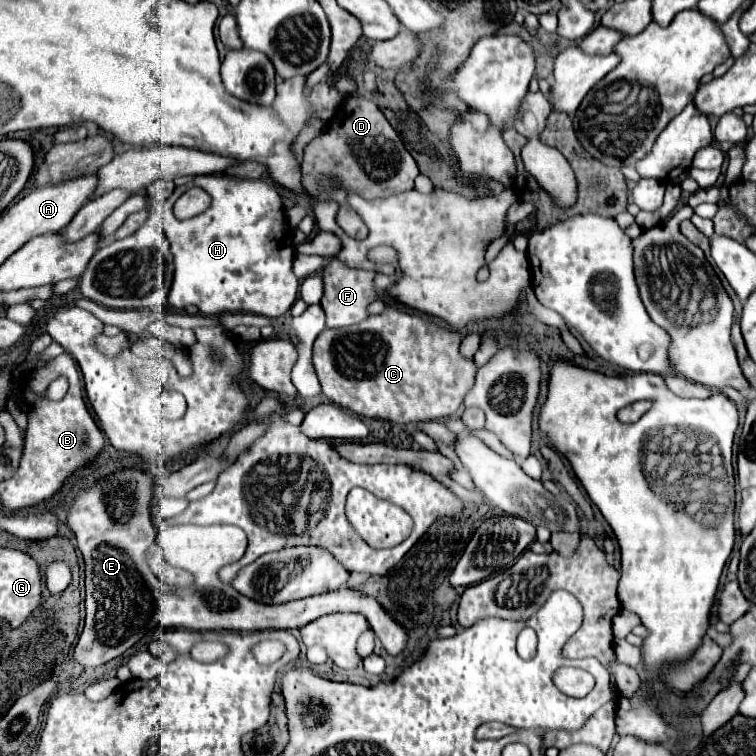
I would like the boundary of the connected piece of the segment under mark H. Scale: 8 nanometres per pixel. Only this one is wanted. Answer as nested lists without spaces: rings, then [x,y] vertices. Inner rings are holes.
[[[202,175],[188,185],[176,187],[176,191],[166,199],[162,211],[162,227],[170,241],[170,251],[174,255],[174,281],[168,293],[170,309],[184,309],[196,305],[204,315],[222,313],[256,313],[264,317],[284,315],[298,295],[298,277],[292,273],[294,245],[292,227],[286,221],[286,211],[278,187],[270,179],[238,179],[226,175]],[[190,187],[202,187],[210,197],[212,205],[186,221],[180,221],[172,213],[174,201]]]

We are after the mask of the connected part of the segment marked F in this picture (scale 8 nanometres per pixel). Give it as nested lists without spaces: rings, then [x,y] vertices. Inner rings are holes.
[[[330,259],[324,267],[324,297],[320,301],[324,313],[326,313],[326,327],[338,329],[348,327],[360,321],[366,321],[370,317],[368,305],[378,299],[378,291],[374,287],[374,271],[366,269],[352,269],[344,265],[340,259]]]

